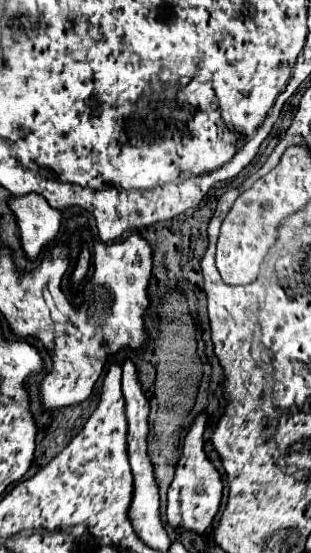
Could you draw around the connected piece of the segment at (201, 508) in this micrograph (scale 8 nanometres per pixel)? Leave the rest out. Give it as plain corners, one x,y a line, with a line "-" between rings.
205,414
197,416
193,422
189,434
185,436
185,448
183,456
177,462
175,478
169,486
167,494
167,522
173,528
191,530
197,534
205,534
205,530
211,526
223,498
223,482
217,468
211,464
203,450
203,430
205,430

